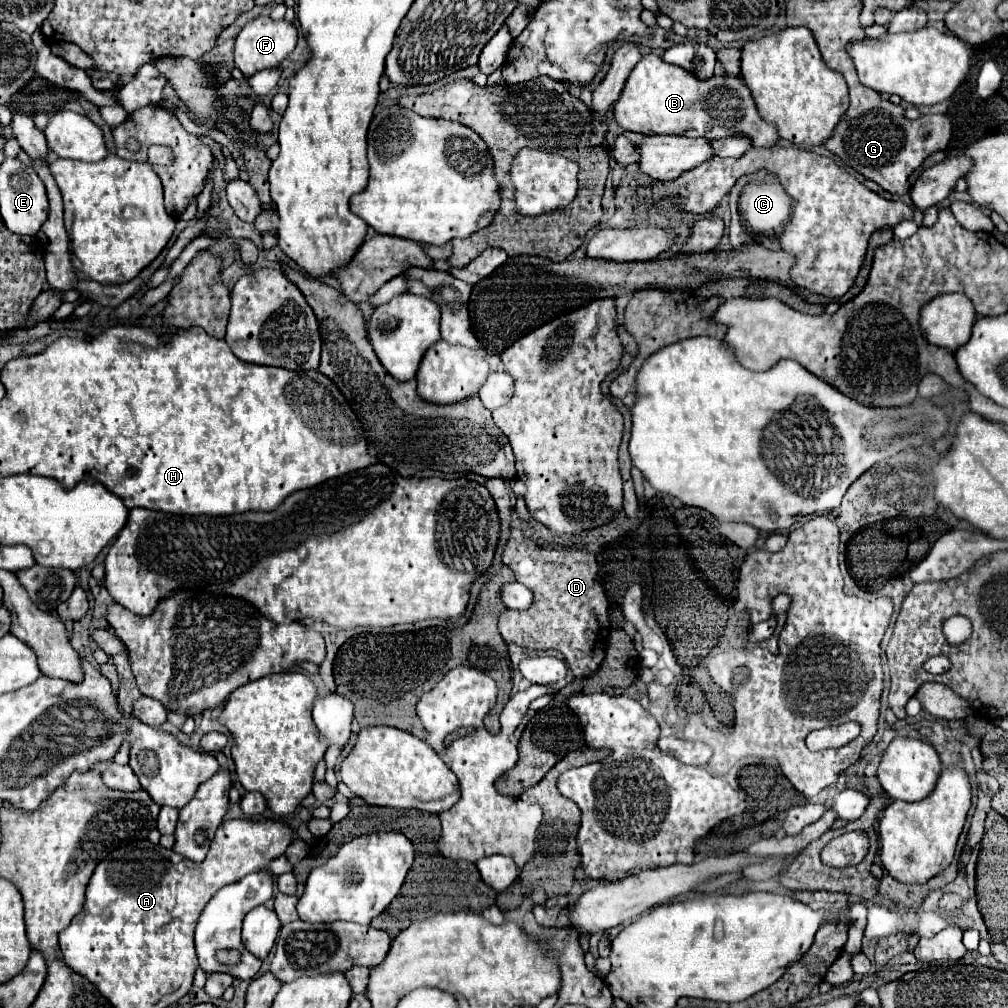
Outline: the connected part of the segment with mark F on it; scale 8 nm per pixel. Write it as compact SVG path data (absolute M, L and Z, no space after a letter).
M259 16L259 18L247 22L241 28L239 36L235 38L235 50L233 50L235 66L243 72L245 78L251 78L253 74L257 74L265 68L279 66L291 54L295 44L297 44L297 30L293 24L287 24L285 20L275 22L269 16Z

